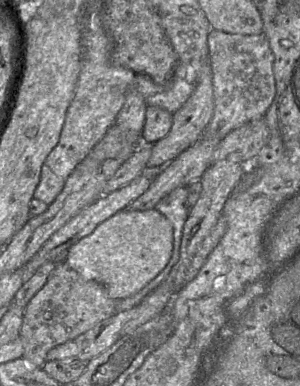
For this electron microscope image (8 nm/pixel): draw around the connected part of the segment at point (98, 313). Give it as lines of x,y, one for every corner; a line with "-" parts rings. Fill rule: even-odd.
65,261
58,262
45,285
34,295
23,311
19,337
24,346
23,359
43,368
47,352
79,335
116,313
115,301
99,283
84,279

